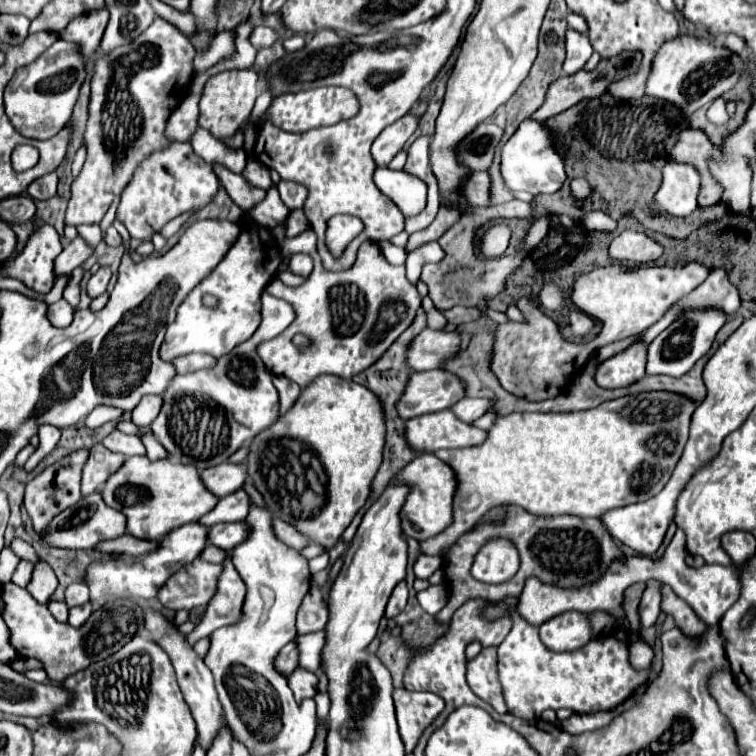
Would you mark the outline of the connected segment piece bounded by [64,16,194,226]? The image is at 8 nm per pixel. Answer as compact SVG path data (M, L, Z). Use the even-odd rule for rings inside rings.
M156 16L152 26L136 38L136 42L128 46L120 46L112 50L112 54L102 56L96 62L96 72L92 78L92 94L90 94L90 118L86 126L84 146L88 150L84 168L80 176L72 182L72 198L66 210L66 226L80 224L100 224L114 198L124 192L128 182L134 178L140 162L150 158L152 152L164 150L172 144L172 140L164 134L166 124L176 110L176 106L190 92L190 84L194 78L194 46L188 36L184 36L174 24Z

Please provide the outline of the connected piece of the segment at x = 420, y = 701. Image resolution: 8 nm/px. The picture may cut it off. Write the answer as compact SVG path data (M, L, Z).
M394 690L394 706L402 742L406 752L412 752L424 728L444 710L444 700L432 692Z

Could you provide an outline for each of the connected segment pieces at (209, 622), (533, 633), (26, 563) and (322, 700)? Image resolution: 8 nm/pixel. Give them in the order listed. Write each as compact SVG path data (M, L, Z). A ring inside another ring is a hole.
M228 556L228 562L224 562L224 574L220 576L216 596L208 604L208 610L206 610L202 622L196 624L192 634L188 634L188 636L192 636L194 644L200 638L212 634L214 630L218 630L222 626L238 624L242 618L244 598L246 598L246 586L242 582L240 574L234 570L230 556Z
M508 596L500 602L488 602L482 608L482 618L488 622L494 622L505 614L512 618L512 630L497 649L498 676L510 714L530 720L532 716L538 718L548 708L570 708L572 712L612 710L648 682L650 668L636 670L628 660L628 642L618 640L614 632L594 638L582 648L570 652L552 652L542 644L538 626L526 622L516 604L518 598Z
M20 560L20 564L16 566L16 570L12 574L12 582L18 586L26 586L26 582L32 576L32 568L34 568L34 564L30 560Z
M328 692L319 693L314 698L316 703L316 717L318 720L326 720L330 709L330 698Z

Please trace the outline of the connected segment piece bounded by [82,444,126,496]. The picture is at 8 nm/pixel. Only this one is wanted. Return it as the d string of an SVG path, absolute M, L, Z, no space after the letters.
M94 444L90 448L90 458L82 472L82 494L88 496L104 488L106 480L116 474L124 466L126 456L106 450L102 444Z

